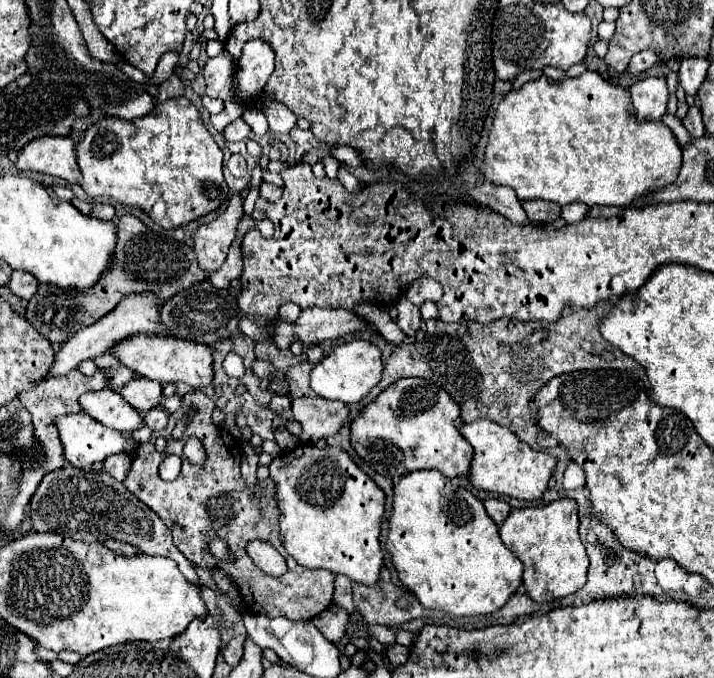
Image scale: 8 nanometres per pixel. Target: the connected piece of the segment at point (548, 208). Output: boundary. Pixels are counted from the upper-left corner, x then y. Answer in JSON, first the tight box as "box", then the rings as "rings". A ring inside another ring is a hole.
{"box":[522,199,560,223],"rings":[[[536,199],[536,201],[524,201],[522,205],[524,205],[528,219],[534,223],[550,223],[560,217],[560,207],[556,203]]]}

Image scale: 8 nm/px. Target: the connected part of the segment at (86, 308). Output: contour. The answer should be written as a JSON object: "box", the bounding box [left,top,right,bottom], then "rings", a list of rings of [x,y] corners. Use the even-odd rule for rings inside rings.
{"box":[26,215,206,343],"rings":[[[122,215],[118,219],[116,237],[118,241],[116,241],[116,251],[112,255],[112,267],[104,271],[96,287],[90,287],[88,291],[78,291],[78,301],[76,301],[76,291],[72,289],[56,291],[54,287],[48,285],[40,285],[36,295],[28,301],[26,319],[52,343],[68,341],[68,337],[72,337],[82,327],[88,327],[98,319],[102,319],[104,315],[108,315],[122,301],[122,297],[130,293],[148,291],[160,295],[160,307],[162,307],[164,301],[176,295],[178,291],[184,291],[190,285],[206,279],[206,271],[198,267],[196,255],[190,247],[186,247],[176,239],[150,231],[134,215]]]}

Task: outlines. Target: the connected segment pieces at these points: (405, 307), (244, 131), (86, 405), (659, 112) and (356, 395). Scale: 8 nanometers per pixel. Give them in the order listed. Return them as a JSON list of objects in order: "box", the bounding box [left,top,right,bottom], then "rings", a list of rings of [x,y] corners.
[{"box":[396,295,420,335],"rings":[[[404,295],[398,299],[398,303],[396,303],[396,309],[398,309],[398,319],[396,319],[396,325],[406,333],[406,335],[414,335],[416,331],[418,331],[418,327],[420,327],[420,311],[418,311],[418,307],[410,301],[410,299],[406,299]]]},{"box":[224,117,252,141],"rings":[[[238,117],[236,121],[232,121],[232,123],[224,129],[224,139],[226,139],[226,141],[244,141],[244,139],[250,137],[250,133],[252,133],[252,129],[248,127],[248,123],[246,123],[242,117]]]},{"box":[78,389,144,433],"rings":[[[114,389],[88,391],[78,399],[78,403],[86,415],[120,433],[132,433],[144,425],[140,413],[132,409],[132,405],[128,405]]]},{"box":[630,77,670,121],"rings":[[[646,77],[630,87],[632,103],[640,121],[658,121],[666,113],[670,99],[664,77]]]},{"box":[312,339,382,403],"rings":[[[352,339],[336,345],[314,369],[312,369],[312,389],[324,399],[336,399],[342,403],[358,403],[378,381],[382,379],[382,359],[380,349],[364,339]]]}]

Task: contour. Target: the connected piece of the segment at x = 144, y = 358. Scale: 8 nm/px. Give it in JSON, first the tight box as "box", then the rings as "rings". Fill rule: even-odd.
{"box":[112,333,214,389],"rings":[[[140,333],[130,335],[114,345],[112,355],[120,359],[122,365],[132,369],[136,375],[142,375],[146,379],[158,381],[158,383],[188,383],[192,389],[208,387],[214,379],[212,371],[212,349],[202,343],[192,341],[180,341],[176,337],[168,335],[154,335],[154,333]]]}

